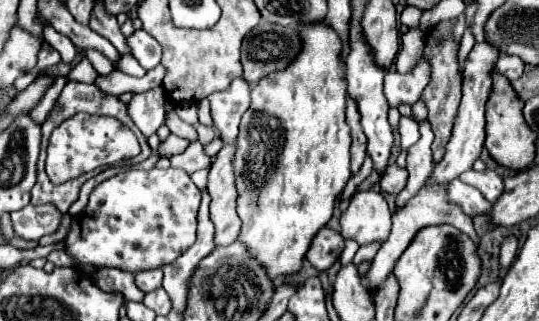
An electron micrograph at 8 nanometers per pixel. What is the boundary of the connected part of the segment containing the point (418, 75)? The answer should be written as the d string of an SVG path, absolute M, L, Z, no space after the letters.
M422 55L416 65L408 73L388 71L384 79L384 95L388 99L390 107L400 107L402 103L414 105L422 91L426 89L426 83L430 81L430 65L428 59Z

